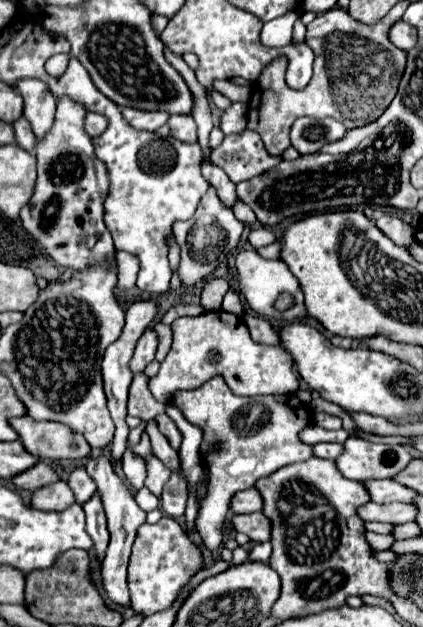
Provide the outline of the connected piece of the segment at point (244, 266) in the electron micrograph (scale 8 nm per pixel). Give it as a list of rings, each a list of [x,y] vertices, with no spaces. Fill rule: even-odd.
[[[255,250],[239,252],[237,254],[237,276],[235,278],[239,282],[239,292],[245,296],[249,308],[253,312],[257,312],[259,316],[271,318],[279,324],[297,322],[297,320],[303,320],[303,318],[309,316],[307,308],[305,308],[305,302],[303,302],[303,294],[301,294],[301,284],[291,274],[291,270],[287,268],[287,264],[283,260],[265,260]],[[281,292],[289,292],[289,294],[295,296],[295,306],[289,312],[275,312],[275,308],[273,308],[273,302],[275,302],[277,294],[281,294]]]

